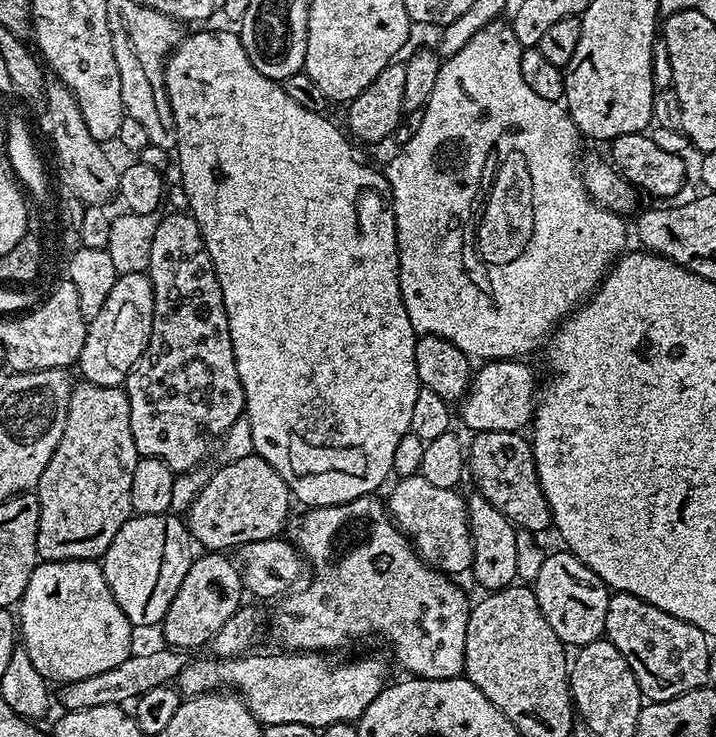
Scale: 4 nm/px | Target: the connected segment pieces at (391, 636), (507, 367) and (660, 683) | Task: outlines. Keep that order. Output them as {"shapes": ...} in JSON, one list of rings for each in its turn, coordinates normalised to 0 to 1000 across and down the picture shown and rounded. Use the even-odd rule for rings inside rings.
{"shapes":[[[[529,672],[507,673],[494,676],[482,684],[468,684],[454,689],[430,689],[426,700],[413,711],[413,718],[405,725],[418,752],[429,764],[436,764],[436,788],[426,795],[420,803],[409,802],[398,807],[390,815],[385,832],[378,832],[377,847],[385,851],[385,863],[397,872],[398,881],[409,885],[444,885],[448,887],[469,887],[473,879],[486,879],[490,874],[497,874],[501,868],[508,868],[513,863],[532,863],[539,872],[547,878],[547,890],[566,906],[566,913],[589,923],[630,923],[641,919],[648,909],[648,889],[651,887],[651,849],[654,848],[654,833],[656,829],[656,813],[635,792],[630,780],[613,776],[610,771],[601,765],[594,765],[581,752],[581,745],[575,742],[568,727],[553,714],[553,707],[547,704],[538,680],[529,678]]],[[[726,486],[684,488],[663,501],[654,529],[641,544],[640,570],[655,581],[655,588],[676,585],[726,586],[742,577],[751,541],[751,516],[743,499]]],[[[878,803],[851,807],[844,863],[869,887],[869,893],[874,893],[880,909],[885,909],[885,920],[891,925],[895,946],[901,951],[918,955],[933,950],[927,944],[927,896],[947,890],[947,860],[955,863],[961,858],[961,848],[964,848],[961,844],[953,844],[947,839],[930,833],[930,828],[919,828],[919,822],[908,822],[908,817]]]]}

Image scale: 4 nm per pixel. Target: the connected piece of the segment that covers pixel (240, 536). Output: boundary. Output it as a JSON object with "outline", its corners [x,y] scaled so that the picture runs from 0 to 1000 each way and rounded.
{"outline":[[[356,616],[309,631],[296,647],[292,645],[284,653],[279,668],[271,673],[260,693],[260,715],[267,731],[275,739],[279,737],[285,746],[330,746],[344,737],[390,729],[402,706],[402,655],[387,643],[383,632],[377,632],[377,627]]]}

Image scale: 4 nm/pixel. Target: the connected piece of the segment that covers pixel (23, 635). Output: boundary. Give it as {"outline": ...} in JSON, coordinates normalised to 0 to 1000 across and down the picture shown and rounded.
{"outline":[[[135,761],[52,764],[25,821],[25,863],[36,887],[42,887],[42,898],[63,923],[115,923],[158,909],[186,887],[184,862],[184,845],[156,810],[144,769]]]}

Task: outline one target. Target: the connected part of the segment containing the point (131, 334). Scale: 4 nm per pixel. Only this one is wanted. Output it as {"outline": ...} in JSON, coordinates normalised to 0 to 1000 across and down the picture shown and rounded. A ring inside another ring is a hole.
{"outline":[[[203,369],[165,372],[159,388],[144,400],[131,431],[123,434],[120,460],[106,497],[122,520],[169,525],[179,505],[208,468],[214,453],[215,393],[214,383]]]}

